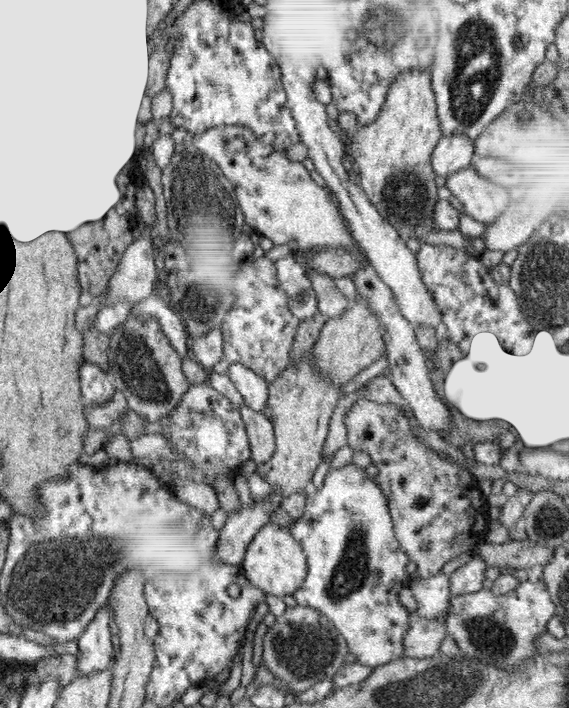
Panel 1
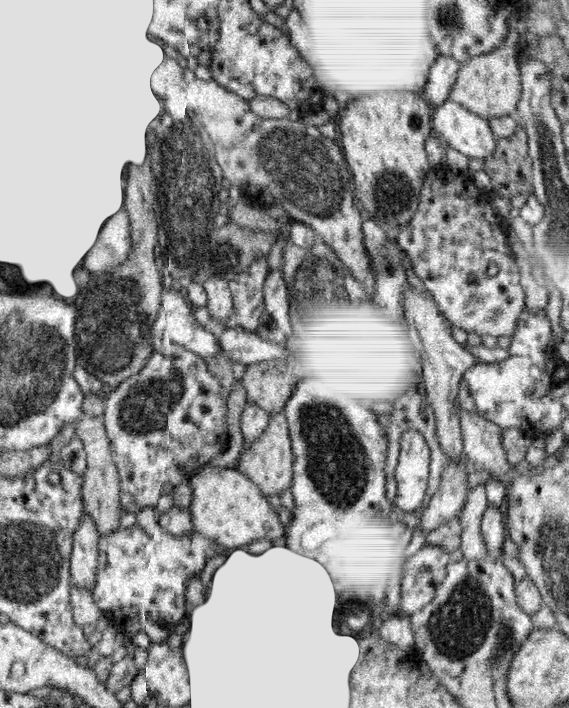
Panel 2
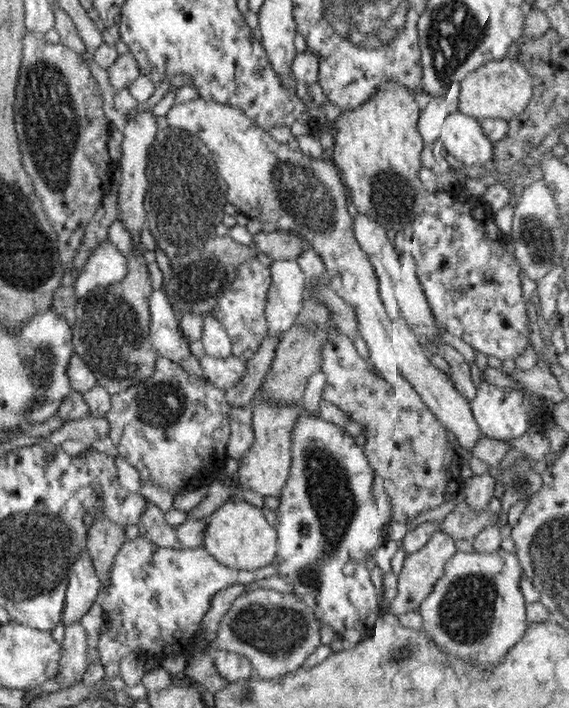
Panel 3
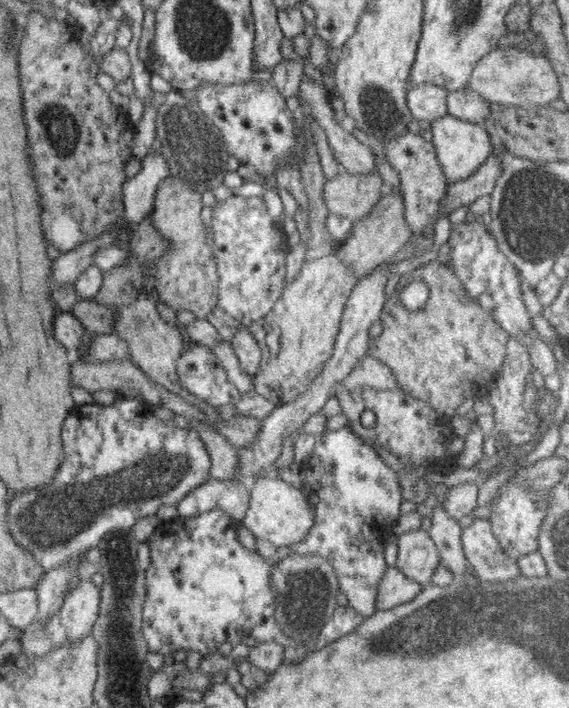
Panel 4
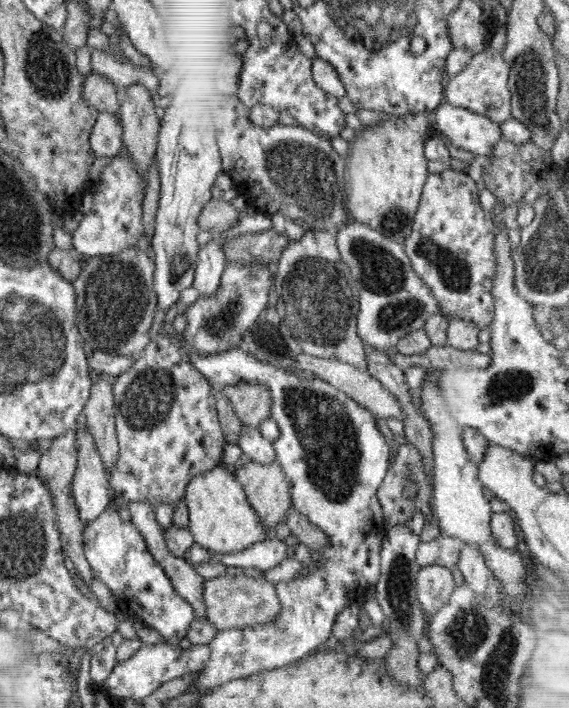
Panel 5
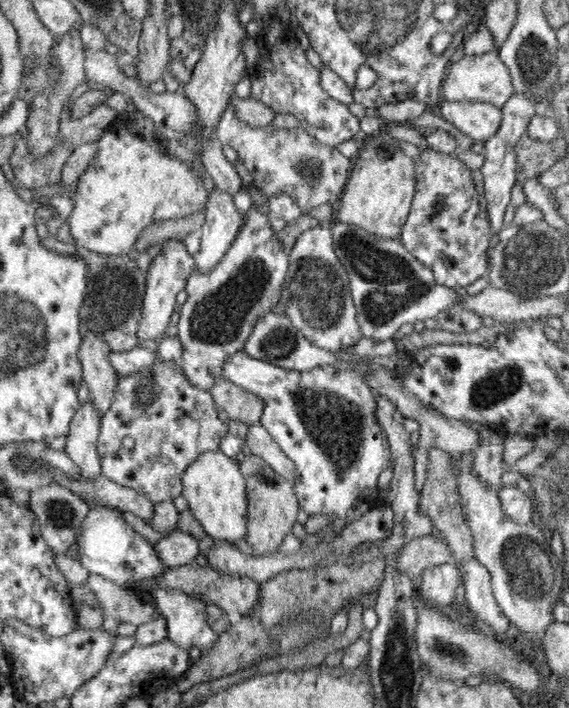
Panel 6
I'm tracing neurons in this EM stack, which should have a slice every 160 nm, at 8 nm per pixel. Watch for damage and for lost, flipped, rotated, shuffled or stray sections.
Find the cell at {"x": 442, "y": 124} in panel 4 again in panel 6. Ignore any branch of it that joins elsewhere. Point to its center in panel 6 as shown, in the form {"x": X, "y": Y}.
{"x": 481, "y": 121}

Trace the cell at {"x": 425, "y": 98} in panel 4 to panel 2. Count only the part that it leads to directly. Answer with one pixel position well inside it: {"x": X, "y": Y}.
{"x": 442, "y": 74}

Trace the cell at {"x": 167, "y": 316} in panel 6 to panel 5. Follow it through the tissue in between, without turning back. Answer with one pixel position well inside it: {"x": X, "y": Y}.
{"x": 188, "y": 158}

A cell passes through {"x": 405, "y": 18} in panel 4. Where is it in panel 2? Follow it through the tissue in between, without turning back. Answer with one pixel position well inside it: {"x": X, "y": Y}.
{"x": 383, "y": 133}

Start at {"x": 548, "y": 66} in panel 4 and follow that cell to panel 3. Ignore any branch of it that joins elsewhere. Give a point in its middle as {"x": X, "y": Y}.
{"x": 500, "y": 89}

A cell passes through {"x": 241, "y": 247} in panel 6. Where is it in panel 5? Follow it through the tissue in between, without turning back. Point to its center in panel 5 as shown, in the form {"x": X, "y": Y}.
{"x": 216, "y": 323}

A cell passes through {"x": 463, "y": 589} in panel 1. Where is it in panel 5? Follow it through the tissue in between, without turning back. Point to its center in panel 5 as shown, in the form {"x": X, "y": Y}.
{"x": 435, "y": 585}

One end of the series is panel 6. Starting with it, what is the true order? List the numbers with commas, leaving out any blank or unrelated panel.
6, 5, 2, 3, 1, 4

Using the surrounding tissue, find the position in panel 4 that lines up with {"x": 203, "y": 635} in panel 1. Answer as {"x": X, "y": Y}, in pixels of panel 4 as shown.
{"x": 191, "y": 577}

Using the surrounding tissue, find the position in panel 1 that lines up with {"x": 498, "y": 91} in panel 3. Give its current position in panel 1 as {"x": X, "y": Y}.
{"x": 516, "y": 131}

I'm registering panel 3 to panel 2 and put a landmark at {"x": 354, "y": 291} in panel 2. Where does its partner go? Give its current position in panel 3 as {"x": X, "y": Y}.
{"x": 352, "y": 309}

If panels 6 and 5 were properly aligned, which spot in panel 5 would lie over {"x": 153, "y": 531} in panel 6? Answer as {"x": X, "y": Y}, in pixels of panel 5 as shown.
{"x": 147, "y": 533}

